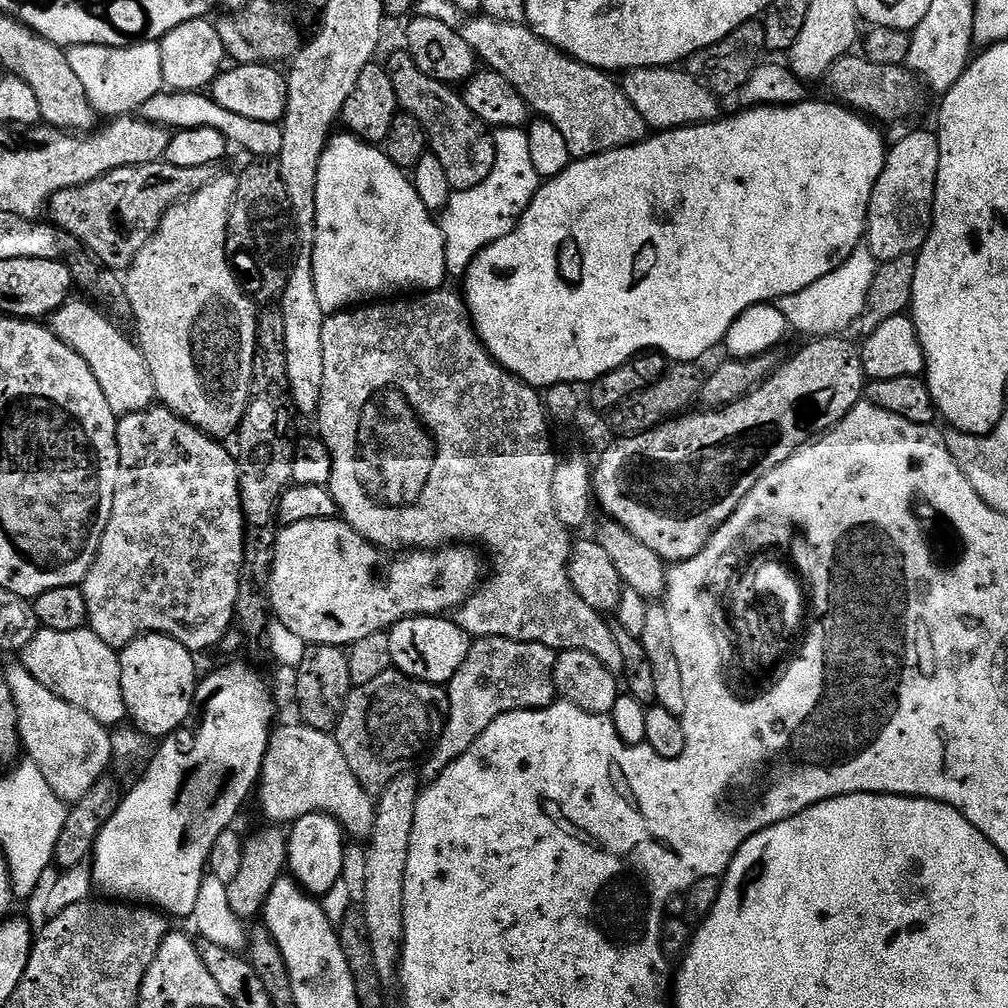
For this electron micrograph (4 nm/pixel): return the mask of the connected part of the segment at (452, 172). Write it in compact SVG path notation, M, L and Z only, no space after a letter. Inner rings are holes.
M400 50L386 60L386 67L390 74L390 80L394 82L394 94L397 105L407 115L412 116L418 123L424 126L424 131L428 134L428 142L431 153L434 153L445 167L450 186L453 193L471 190L476 186L481 186L486 178L490 177L490 172L494 170L495 162L495 142L493 133L487 124L477 120L476 116L466 106L463 95L459 91L451 90L449 85L443 84L441 80L436 80L433 76L428 76L412 61L407 51Z

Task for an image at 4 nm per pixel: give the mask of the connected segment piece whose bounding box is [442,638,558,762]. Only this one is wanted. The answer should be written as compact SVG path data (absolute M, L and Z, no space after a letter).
M484 638L477 641L467 654L466 661L458 668L454 678L446 685L448 691L448 704L452 709L446 712L446 727L442 733L445 761L451 762L461 756L473 740L477 740L498 718L507 712L526 712L534 708L546 708L557 699L558 689L554 683L551 672L550 650L543 644L519 644L514 650L504 653L496 652L497 641Z

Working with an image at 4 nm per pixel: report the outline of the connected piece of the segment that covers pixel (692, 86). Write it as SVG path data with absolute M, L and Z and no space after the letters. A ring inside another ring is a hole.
M676 66L667 68L633 68L623 77L624 93L634 102L645 125L652 130L689 128L691 124L706 124L717 119L717 97L699 80ZM680 71L680 72L679 72Z

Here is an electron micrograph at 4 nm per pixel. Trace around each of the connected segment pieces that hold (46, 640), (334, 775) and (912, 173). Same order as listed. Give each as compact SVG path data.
M41 627L36 637L26 646L22 653L22 667L39 682L46 690L56 695L57 700L73 705L74 689L82 690L82 708L86 715L100 724L120 724L128 716L128 707L122 694L122 678L120 677L120 658L117 649L112 645L102 642L98 634L91 627L82 630L51 631Z
M303 722L295 723L277 727L268 741L266 766L261 768L258 777L260 804L265 814L280 826L291 825L298 818L315 812L327 812L341 822L371 821L373 797L372 800L368 797L369 789L360 783L360 777L352 769L347 754L340 749L335 735L331 731L310 728Z
M912 130L909 136L898 145L887 149L884 169L872 191L868 207L868 226L866 229L866 248L872 251L876 262L885 262L919 253L924 245L924 237L932 226L932 200L936 196L936 175L940 165L940 141L937 133Z

